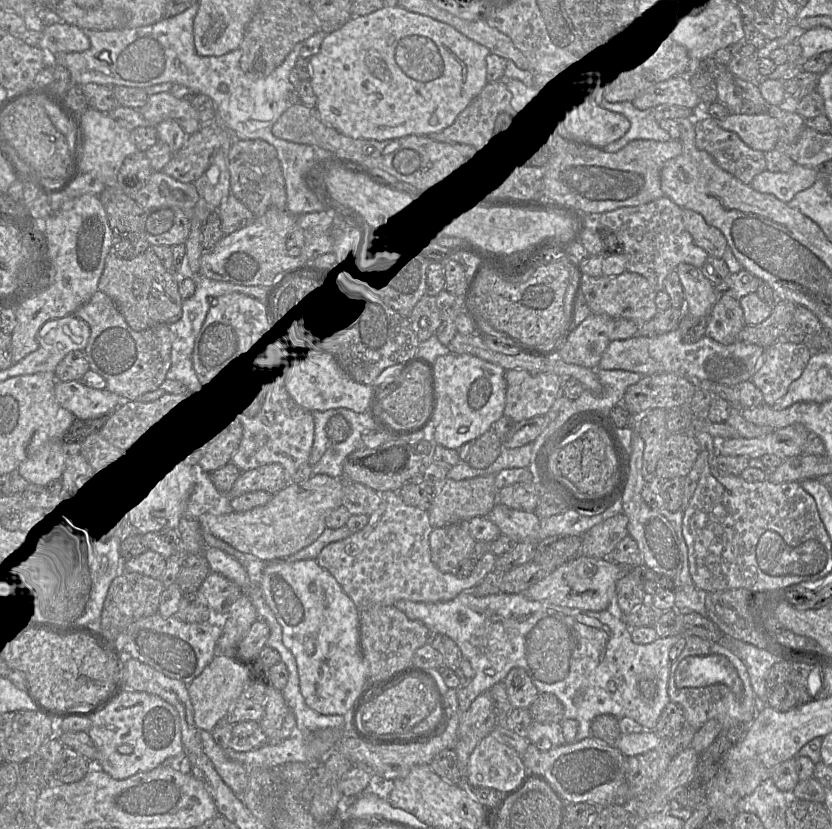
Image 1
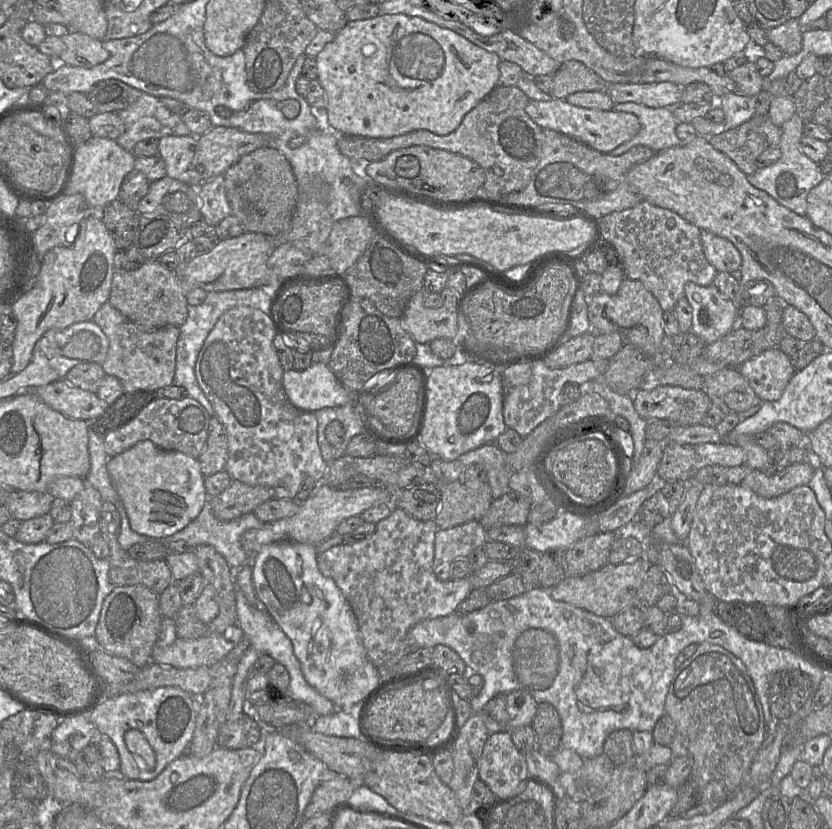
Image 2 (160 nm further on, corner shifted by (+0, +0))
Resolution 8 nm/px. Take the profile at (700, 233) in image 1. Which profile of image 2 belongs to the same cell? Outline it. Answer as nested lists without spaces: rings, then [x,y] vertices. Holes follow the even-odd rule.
[[[701,230],[700,240],[707,261],[718,272],[732,273],[740,270],[741,254],[728,239]]]

